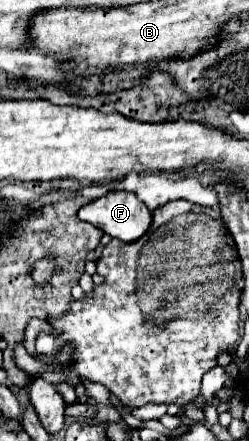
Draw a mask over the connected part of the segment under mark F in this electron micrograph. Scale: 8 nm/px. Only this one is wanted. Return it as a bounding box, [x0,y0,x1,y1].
[79,191,151,243]

